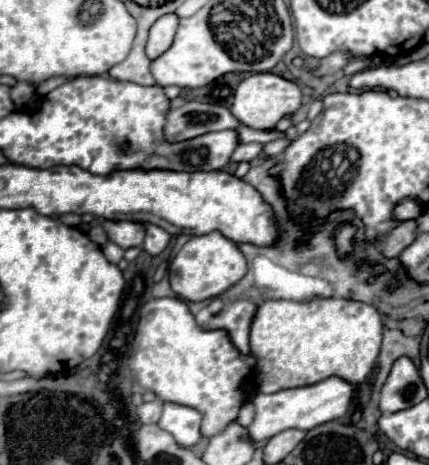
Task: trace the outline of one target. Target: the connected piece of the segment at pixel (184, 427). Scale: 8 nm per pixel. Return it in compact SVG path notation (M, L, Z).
M164 402L164 412L158 426L170 432L176 438L176 442L184 448L192 448L204 438L200 430L202 414L198 414L198 410L194 408L178 406L174 402Z

